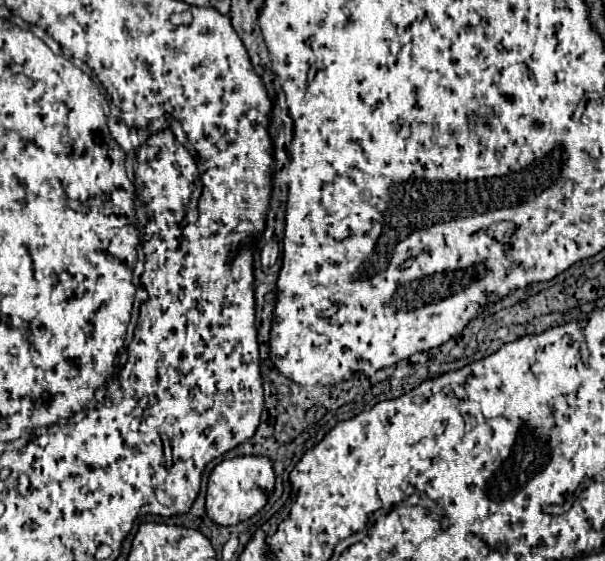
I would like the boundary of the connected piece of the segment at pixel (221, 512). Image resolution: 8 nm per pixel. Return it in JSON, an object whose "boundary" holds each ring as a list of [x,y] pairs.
{"boundary":[[[242,455],[234,459],[224,459],[210,473],[206,513],[218,525],[236,525],[256,515],[266,505],[268,497],[274,493],[274,487],[276,487],[276,475],[274,475],[272,461],[268,457]]]}

